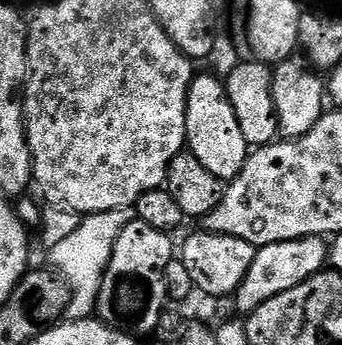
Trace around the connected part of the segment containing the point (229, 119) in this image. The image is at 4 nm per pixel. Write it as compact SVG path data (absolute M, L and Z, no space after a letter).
M202 74L199 78L198 75L191 77L186 93L186 146L189 153L194 154L196 160L200 160L200 164L204 164L204 168L208 168L208 172L212 172L212 176L216 176L224 184L229 184L236 176L240 176L250 157L252 148L244 140L244 132L240 132L236 112L232 112L232 104L226 95L226 83L221 77L213 78L210 74Z

